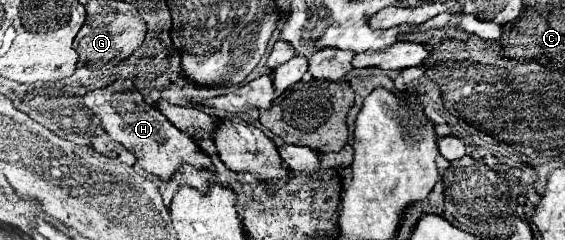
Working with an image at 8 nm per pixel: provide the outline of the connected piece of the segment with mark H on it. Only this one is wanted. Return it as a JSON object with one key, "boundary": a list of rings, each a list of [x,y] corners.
{"boundary":[[[120,80],[110,84],[108,88],[88,92],[82,100],[102,120],[102,126],[110,134],[110,138],[132,152],[138,158],[138,164],[158,180],[168,182],[182,164],[190,164],[196,170],[214,170],[212,160],[198,148],[198,144],[190,136],[170,124],[168,118],[164,118],[164,114],[158,112],[152,104],[144,102],[132,80]]]}

